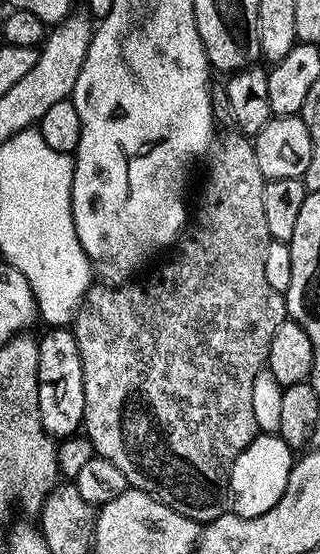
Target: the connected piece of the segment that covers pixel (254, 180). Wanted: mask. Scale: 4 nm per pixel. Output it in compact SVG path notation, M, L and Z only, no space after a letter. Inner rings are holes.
M239 131L232 132L224 137L222 134L210 154L211 166L207 169L207 178L204 179L203 190L199 193L199 210L196 213L194 210L193 213L193 225L195 221L196 229L191 234L188 232L174 246L170 254L171 262L164 267L159 281L149 282L144 289L135 285L136 283L124 283L118 287L106 283L92 284L73 322L77 351L81 359L81 375L85 379L82 428L96 454L109 459L109 463L114 463L125 474L128 486L151 494L181 515L200 523L215 521L221 514L228 512L231 468L237 455L241 455L241 451L245 451L245 447L249 447L251 440L259 433L257 418L253 415L253 379L257 379L257 375L267 364L269 343L273 343L277 327L281 327L281 323L288 320L284 294L273 291L273 287L269 287L269 282L265 279L265 247L269 247L272 239L269 226L265 223L265 206L261 199L264 183L261 167L257 167L252 138Z

